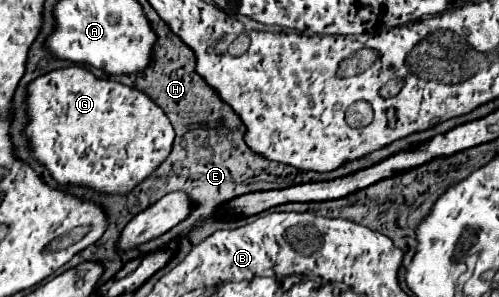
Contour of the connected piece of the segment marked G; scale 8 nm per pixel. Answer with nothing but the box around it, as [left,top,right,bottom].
[25,66,175,194]

